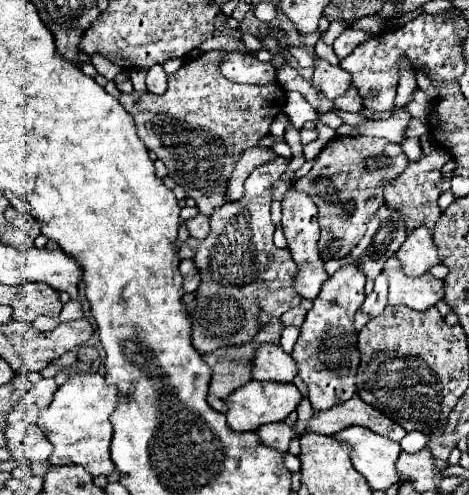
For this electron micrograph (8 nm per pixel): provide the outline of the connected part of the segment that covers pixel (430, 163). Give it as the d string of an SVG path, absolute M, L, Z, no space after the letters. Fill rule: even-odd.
M434 151L430 155L422 155L422 159L418 163L408 163L406 171L392 183L386 185L384 189L384 197L386 197L386 205L390 209L400 211L406 231L414 231L416 227L428 227L434 229L438 217L440 217L440 207L438 207L438 197L440 197L440 183L442 183L442 165L448 161L448 151Z

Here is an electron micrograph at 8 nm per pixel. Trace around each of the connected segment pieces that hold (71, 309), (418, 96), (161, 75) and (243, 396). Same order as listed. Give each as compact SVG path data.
M70 301L64 305L62 313L60 313L60 321L70 321L70 319L80 319L84 317L82 313L82 305L78 301Z
M416 89L414 99L406 105L406 109L410 111L410 115L412 115L414 119L426 121L426 119L428 119L428 113L430 113L430 109L432 109L432 103L426 99L426 95L424 95L420 89Z
M162 65L150 67L148 69L148 77L146 77L146 87L150 93L154 95L162 95L166 91L166 73L162 69Z
M250 381L244 387L236 389L228 397L228 427L232 431L256 431L258 427L274 421L284 421L292 411L296 411L302 393L292 383L274 383L274 381Z

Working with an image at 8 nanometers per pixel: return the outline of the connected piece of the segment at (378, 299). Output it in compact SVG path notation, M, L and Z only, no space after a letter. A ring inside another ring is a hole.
M378 275L378 277L376 277L376 287L374 287L374 291L366 297L366 301L362 303L360 309L362 309L364 313L376 317L376 315L380 315L380 313L384 311L384 307L386 307L386 297L388 297L388 277Z

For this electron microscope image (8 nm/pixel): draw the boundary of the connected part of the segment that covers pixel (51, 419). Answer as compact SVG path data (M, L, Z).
M76 373L70 375L70 381L64 383L50 403L38 415L38 427L46 433L54 451L50 455L52 465L82 465L92 477L108 477L114 473L110 459L110 441L112 425L110 415L116 409L118 389L108 385L100 373Z

